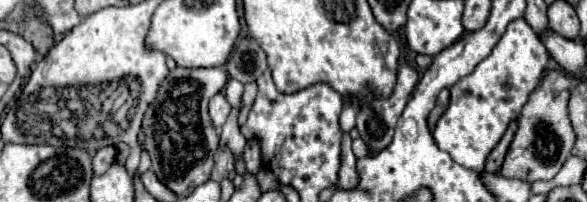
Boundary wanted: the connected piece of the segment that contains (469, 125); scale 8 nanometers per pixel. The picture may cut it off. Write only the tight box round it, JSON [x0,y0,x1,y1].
[433,18,549,172]

